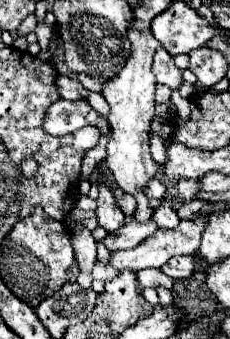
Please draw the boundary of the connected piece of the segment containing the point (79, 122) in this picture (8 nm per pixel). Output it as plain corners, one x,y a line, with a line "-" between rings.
60,98
58,102
54,102
46,110
46,116
44,116
44,130
52,136
72,134
88,124
100,128
102,134
108,132
106,118
100,116
96,110
92,110
88,100
74,100
72,102
72,100

